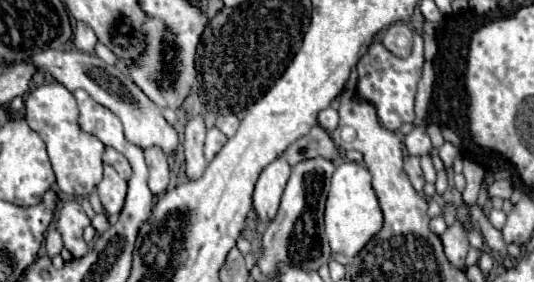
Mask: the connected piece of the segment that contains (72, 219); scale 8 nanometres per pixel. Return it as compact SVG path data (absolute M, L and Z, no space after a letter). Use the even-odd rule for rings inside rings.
M66 201L64 207L58 213L58 221L56 227L62 233L64 239L64 247L74 255L74 257L84 257L88 247L86 241L82 239L82 231L90 225L88 215L84 213L84 209L80 207L78 201Z

